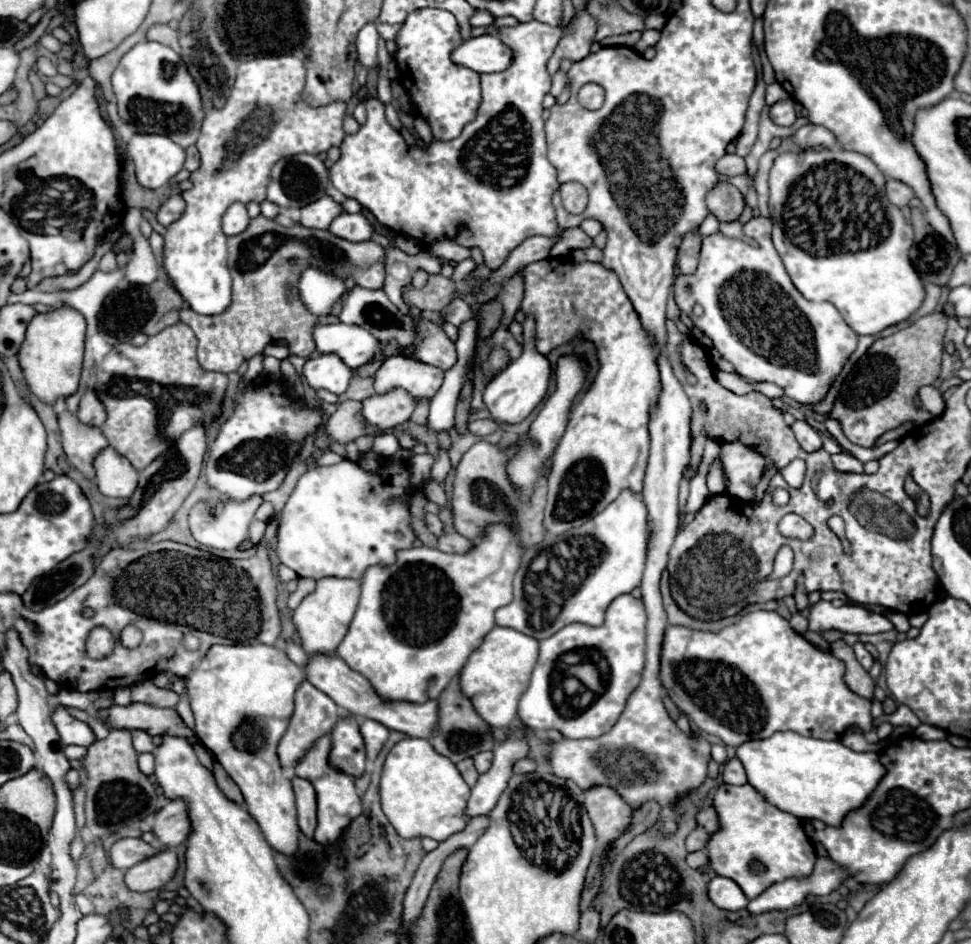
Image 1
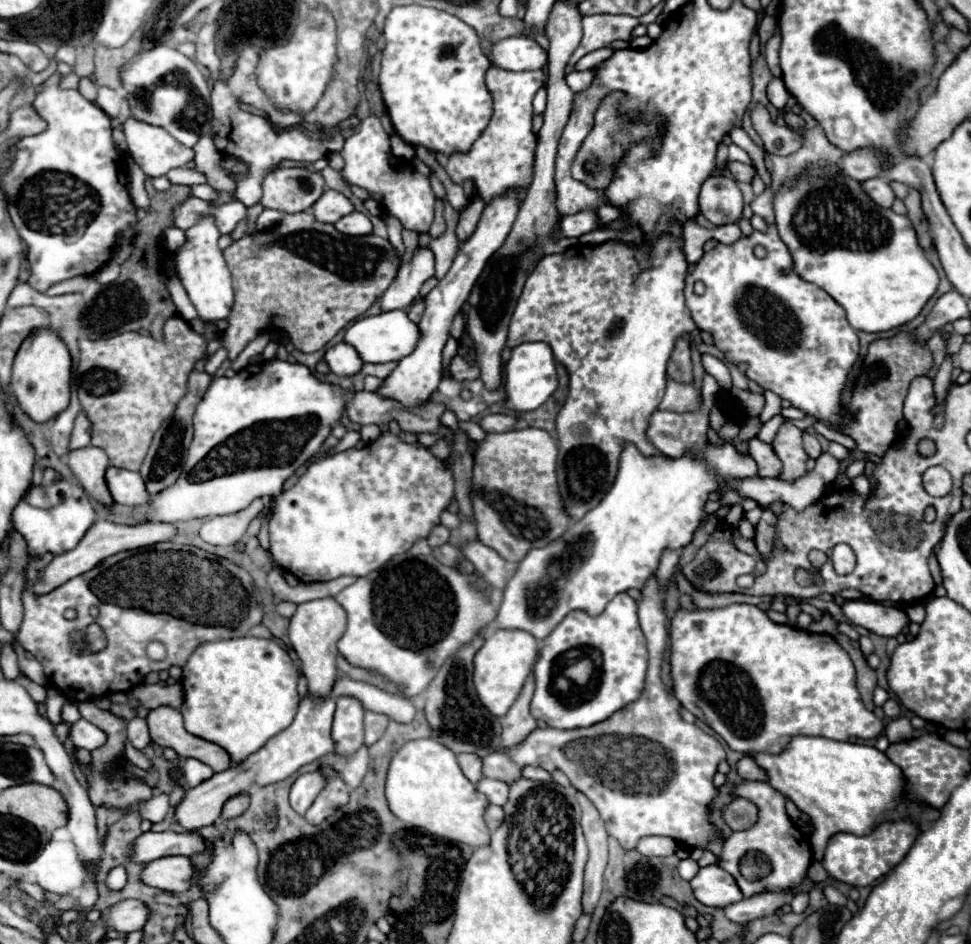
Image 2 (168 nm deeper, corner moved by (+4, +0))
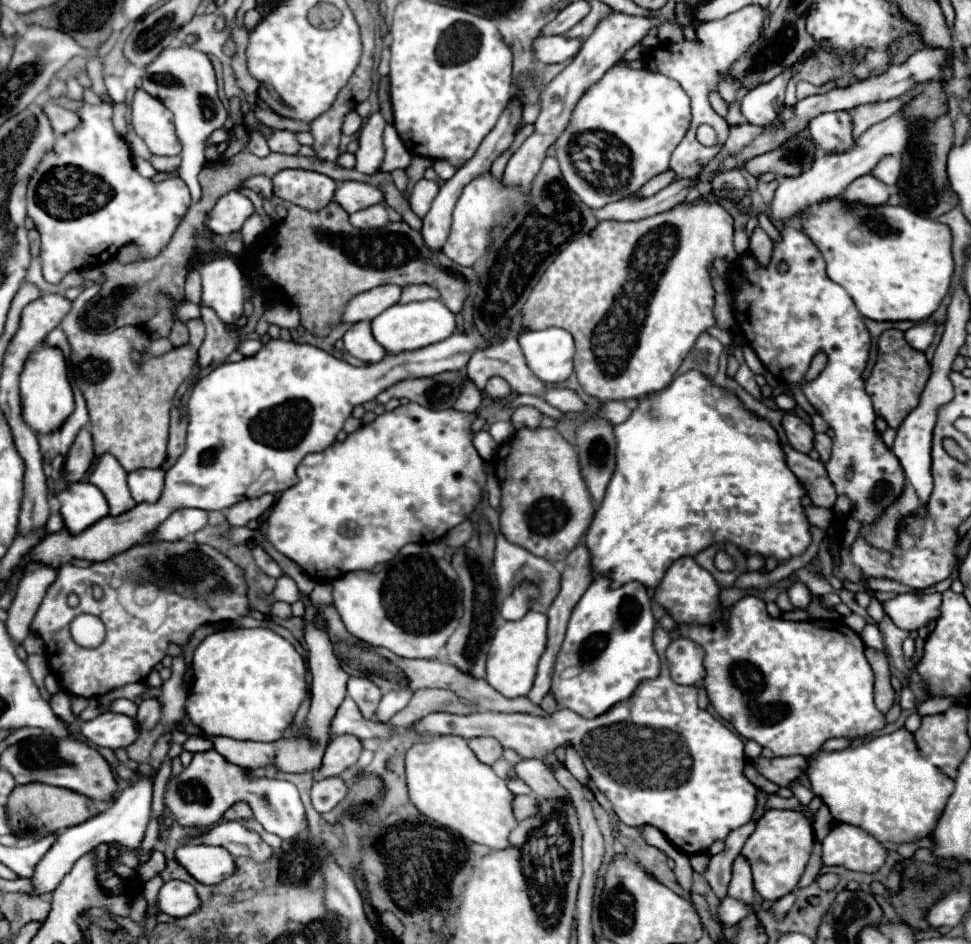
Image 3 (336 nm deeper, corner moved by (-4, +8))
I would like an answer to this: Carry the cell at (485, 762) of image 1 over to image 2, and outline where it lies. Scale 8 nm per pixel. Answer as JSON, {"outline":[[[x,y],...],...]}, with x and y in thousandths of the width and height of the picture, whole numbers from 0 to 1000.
{"outline":[[[515,793],[501,802],[496,802],[496,819],[498,823],[507,825],[519,825],[521,829],[527,829],[536,823],[536,813],[531,813],[525,802]]]}

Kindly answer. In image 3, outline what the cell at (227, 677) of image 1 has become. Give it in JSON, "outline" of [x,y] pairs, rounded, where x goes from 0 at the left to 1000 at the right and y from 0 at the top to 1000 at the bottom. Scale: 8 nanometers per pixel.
{"outline":[[[229,666],[214,673],[200,690],[198,711],[200,724],[192,743],[192,757],[214,781],[286,785],[317,736],[313,698],[299,679],[278,666]]]}

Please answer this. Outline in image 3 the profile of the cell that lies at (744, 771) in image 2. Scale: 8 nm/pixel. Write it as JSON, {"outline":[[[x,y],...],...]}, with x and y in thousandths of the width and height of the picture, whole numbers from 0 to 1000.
{"outline":[[[781,802],[777,806],[777,813],[783,821],[787,821],[791,827],[812,834],[822,821],[826,821],[832,813],[832,802],[797,802],[797,804],[787,804]]]}

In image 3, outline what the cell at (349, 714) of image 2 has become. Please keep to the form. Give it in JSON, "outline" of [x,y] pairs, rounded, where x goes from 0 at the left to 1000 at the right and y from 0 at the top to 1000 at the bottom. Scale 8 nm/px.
{"outline":[[[360,717],[358,721],[358,736],[369,745],[371,753],[375,755],[375,760],[383,762],[385,753],[393,740],[393,732],[391,728],[377,719],[377,717]]]}

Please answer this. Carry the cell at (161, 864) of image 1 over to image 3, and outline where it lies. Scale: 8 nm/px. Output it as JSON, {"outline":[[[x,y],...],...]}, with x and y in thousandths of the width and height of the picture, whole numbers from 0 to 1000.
{"outline":[[[189,895],[181,901],[181,908],[206,935],[222,938],[243,925],[241,906],[231,897]]]}

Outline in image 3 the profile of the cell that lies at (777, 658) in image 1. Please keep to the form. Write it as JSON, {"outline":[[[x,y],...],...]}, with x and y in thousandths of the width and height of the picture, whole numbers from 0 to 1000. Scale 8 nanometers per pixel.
{"outline":[[[766,630],[754,645],[752,645],[752,660],[750,664],[746,664],[744,660],[735,660],[729,664],[713,664],[713,662],[700,662],[702,673],[721,681],[727,690],[727,698],[725,698],[725,707],[727,707],[727,717],[723,721],[723,726],[729,732],[731,745],[735,747],[737,755],[742,760],[746,760],[748,764],[752,764],[756,768],[756,772],[766,781],[766,783],[777,783],[779,787],[783,787],[785,791],[791,791],[797,796],[799,802],[812,802],[812,800],[828,800],[834,802],[838,800],[844,789],[851,783],[857,781],[873,781],[873,783],[884,783],[884,781],[892,781],[898,779],[900,774],[906,774],[912,764],[910,757],[902,751],[900,747],[900,713],[892,700],[890,694],[890,679],[884,675],[882,668],[877,668],[875,664],[871,664],[867,658],[847,658],[847,656],[838,656],[838,658],[807,658],[807,656],[795,656],[789,649],[789,639],[777,630]]]}

